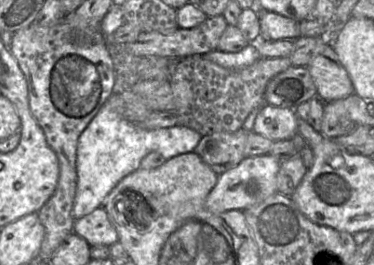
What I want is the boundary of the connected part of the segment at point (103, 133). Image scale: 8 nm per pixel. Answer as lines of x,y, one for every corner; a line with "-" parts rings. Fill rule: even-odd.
110,97
79,137
77,145
77,189
72,216
78,220
99,207
106,196
127,175
140,167
141,160
150,152
159,152
168,160
174,156
194,152
202,135
176,125
148,130
123,119
110,105

